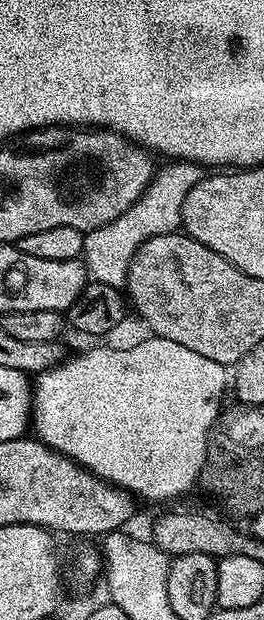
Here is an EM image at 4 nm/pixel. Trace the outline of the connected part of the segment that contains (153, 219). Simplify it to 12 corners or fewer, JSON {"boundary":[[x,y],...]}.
{"boundary":[[171,160],[128,211],[84,235],[91,280],[123,288],[143,242],[181,228],[202,180]]}

